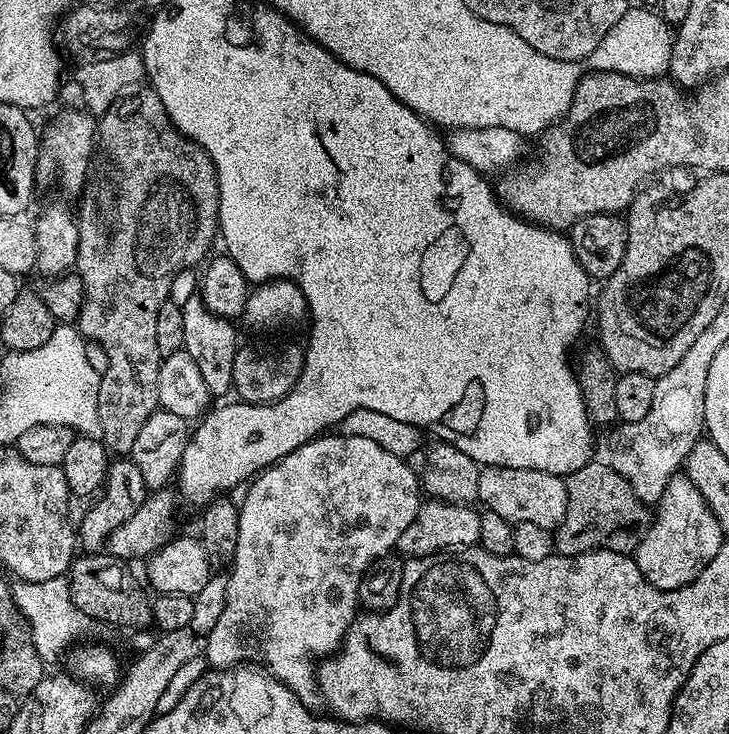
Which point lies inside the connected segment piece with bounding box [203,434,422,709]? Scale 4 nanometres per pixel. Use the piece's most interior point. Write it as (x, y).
(309, 528)

